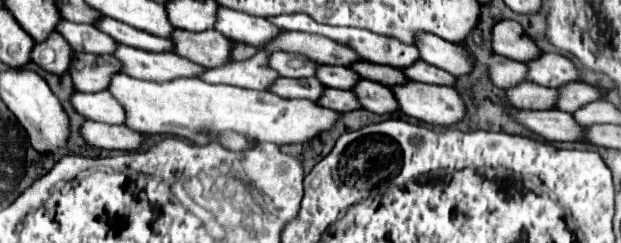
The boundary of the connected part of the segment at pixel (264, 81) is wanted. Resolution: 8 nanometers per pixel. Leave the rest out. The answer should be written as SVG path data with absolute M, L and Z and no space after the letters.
M256 52L252 60L228 62L220 68L210 68L200 78L210 84L230 84L250 90L268 90L280 76L276 76L276 72L268 68L268 52Z

